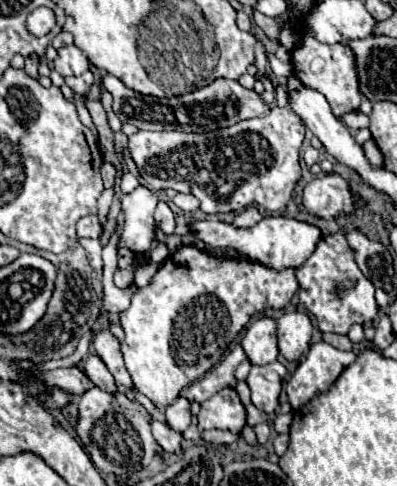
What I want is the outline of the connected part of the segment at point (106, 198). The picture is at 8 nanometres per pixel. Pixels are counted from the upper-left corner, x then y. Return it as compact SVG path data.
M102 190L100 198L98 198L98 220L100 220L102 228L106 224L106 216L108 216L108 206L110 204L112 204L112 190Z

